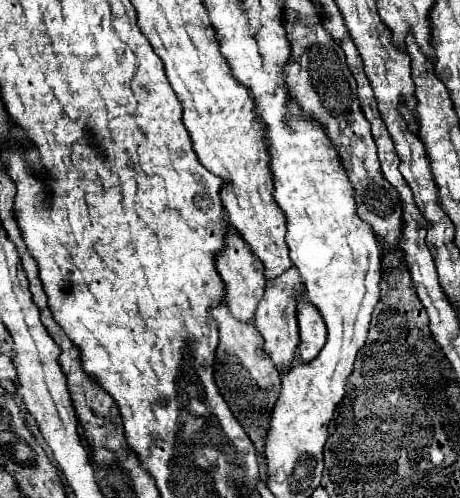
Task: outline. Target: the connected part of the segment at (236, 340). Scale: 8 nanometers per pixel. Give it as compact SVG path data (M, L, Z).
M226 306L212 310L212 316L216 318L220 330L220 344L216 350L216 364L214 364L216 384L224 400L228 402L234 418L240 422L240 426L244 426L248 438L256 446L256 454L264 460L264 444L270 428L272 408L280 394L280 374L266 356L262 348L264 338L254 328L254 324L238 322Z

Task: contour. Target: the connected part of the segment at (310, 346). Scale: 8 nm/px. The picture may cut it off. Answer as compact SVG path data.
M304 294L298 296L296 318L298 318L298 328L300 328L298 350L300 350L302 360L310 362L318 356L318 352L326 344L326 326L322 322L322 316L318 314L318 310L314 310L314 304L310 304Z

